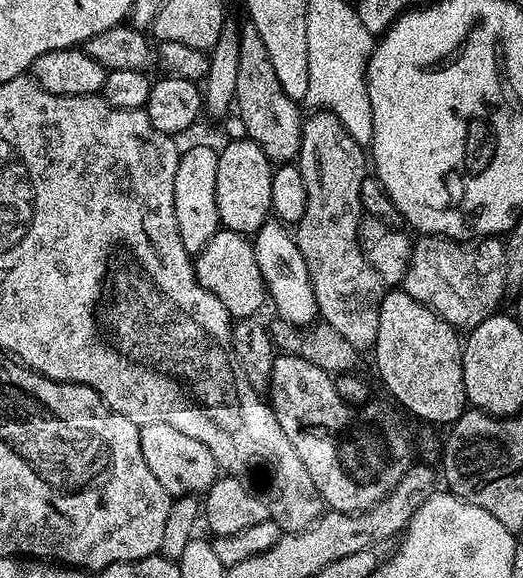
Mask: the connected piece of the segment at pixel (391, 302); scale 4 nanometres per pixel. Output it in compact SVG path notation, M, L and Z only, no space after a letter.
M404 291L386 292L379 307L379 335L375 346L377 373L389 393L409 413L425 421L438 421L442 427L461 418L466 412L467 402L463 387L463 363L461 362L462 338L458 330L450 326L435 310L411 299Z

